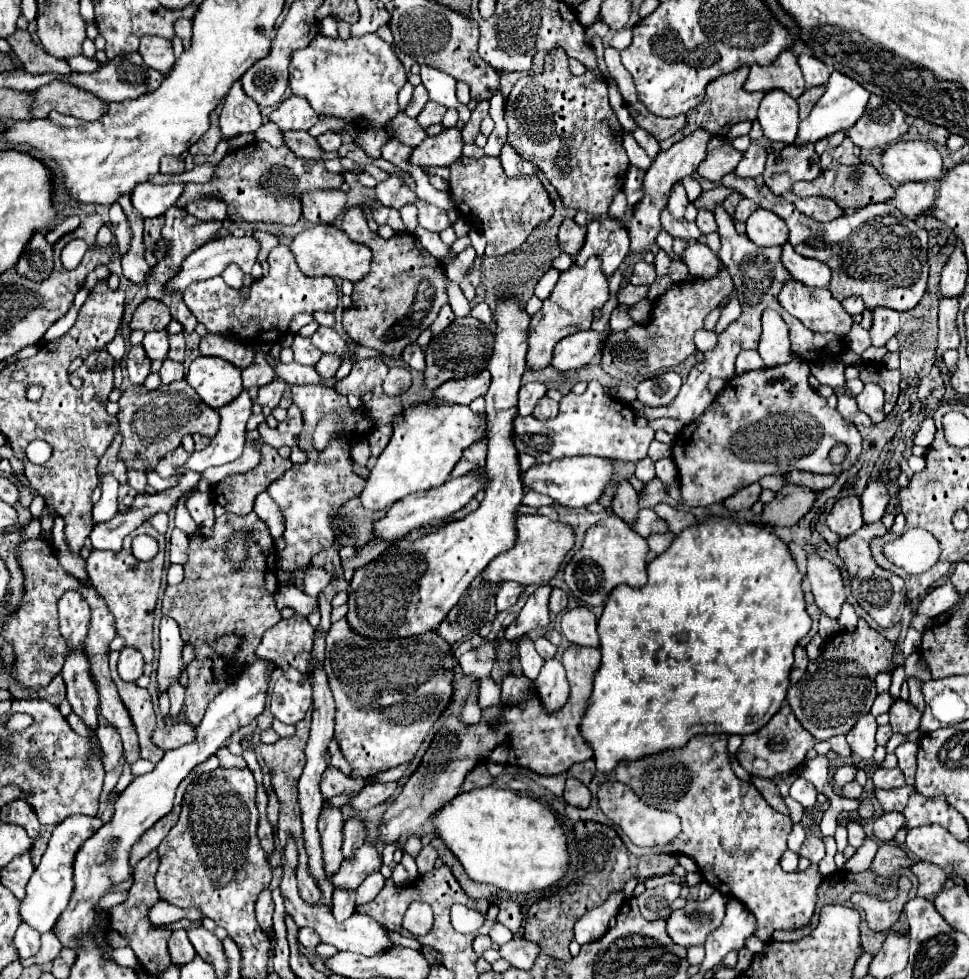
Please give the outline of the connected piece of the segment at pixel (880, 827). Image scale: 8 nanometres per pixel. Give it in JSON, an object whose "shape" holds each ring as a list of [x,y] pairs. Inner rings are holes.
{"shape":[[[886,812],[874,822],[874,836],[880,842],[890,842],[898,828],[904,826],[904,814],[902,812]]]}

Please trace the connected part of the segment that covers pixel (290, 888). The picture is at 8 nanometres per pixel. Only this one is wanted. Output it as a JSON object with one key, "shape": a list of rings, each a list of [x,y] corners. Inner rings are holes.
{"shape":[[[292,842],[284,848],[284,856],[286,856],[286,862],[284,862],[284,876],[282,876],[282,882],[280,882],[280,890],[282,890],[282,896],[286,900],[286,912],[290,912],[290,916],[294,918],[294,922],[298,926],[312,928],[322,938],[322,942],[332,944],[338,950],[360,952],[364,956],[372,956],[372,952],[384,952],[384,948],[392,948],[394,946],[388,940],[388,936],[384,934],[382,926],[372,916],[368,916],[368,914],[354,912],[344,924],[336,924],[336,920],[332,920],[332,912],[330,912],[330,908],[326,904],[322,904],[322,902],[318,902],[318,904],[304,902],[300,898],[300,894],[298,894],[297,882],[296,878],[294,878],[294,868],[298,864],[298,852],[296,852],[296,848],[294,848]]]}

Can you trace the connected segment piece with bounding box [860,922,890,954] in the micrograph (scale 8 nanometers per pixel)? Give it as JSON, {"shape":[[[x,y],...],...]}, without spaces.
{"shape":[[[862,922],[862,934],[860,934],[860,938],[862,938],[862,950],[870,952],[870,954],[876,954],[880,950],[882,942],[888,938],[888,934],[890,932],[874,932],[874,930],[870,930],[866,926],[866,922]]]}

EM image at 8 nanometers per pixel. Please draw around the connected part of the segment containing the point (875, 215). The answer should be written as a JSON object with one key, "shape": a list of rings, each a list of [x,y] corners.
{"shape":[[[728,174],[722,184],[756,202],[760,208],[778,214],[786,222],[792,248],[806,258],[824,262],[832,270],[830,292],[836,300],[860,296],[870,310],[884,306],[906,312],[926,294],[928,232],[906,218],[898,208],[892,208],[892,204],[870,204],[858,208],[854,214],[840,216],[840,220],[822,224],[796,212],[792,202],[782,196],[772,196],[766,186],[756,186],[754,180],[736,180],[736,176]]]}

